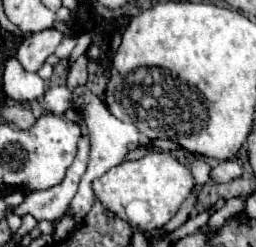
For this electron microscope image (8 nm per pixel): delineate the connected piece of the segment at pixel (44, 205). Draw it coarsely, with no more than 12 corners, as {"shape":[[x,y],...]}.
{"shape":[[82,135],[78,155],[64,181],[46,191],[26,193],[16,207],[56,221],[68,209],[90,161],[90,139]]}

